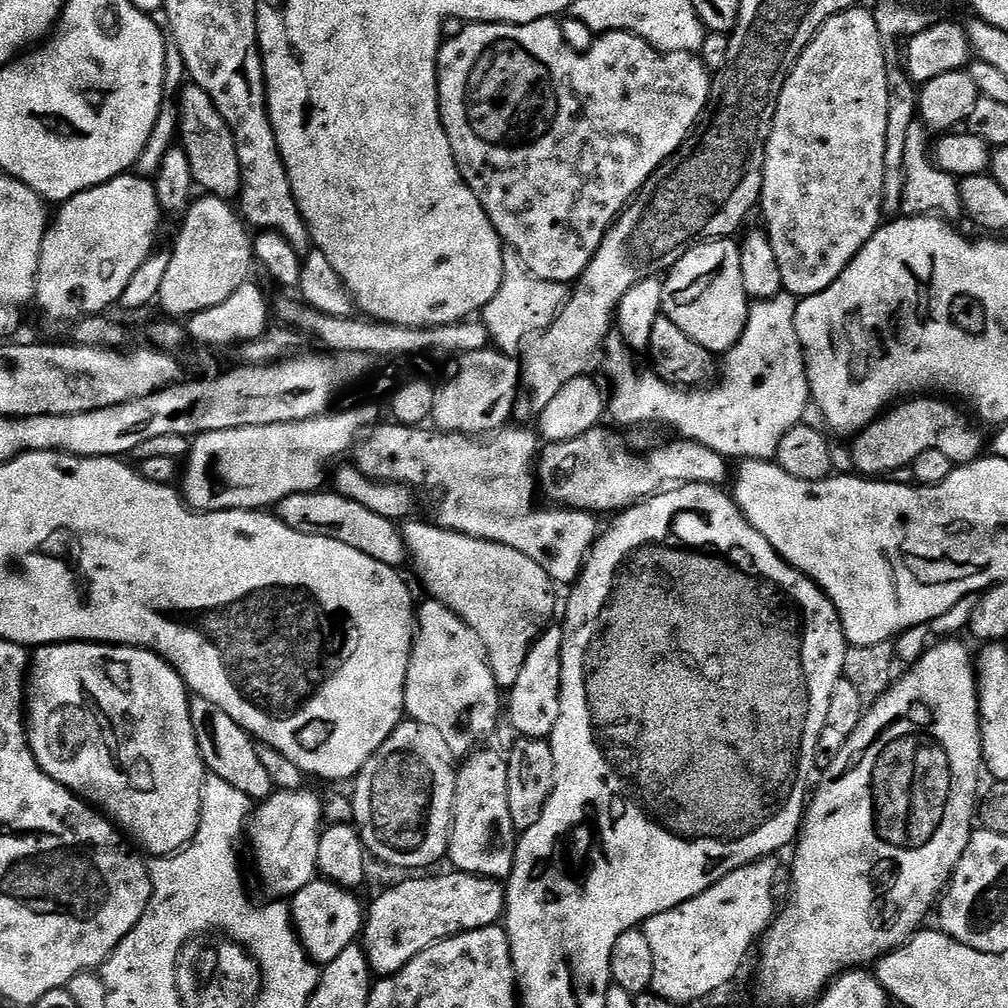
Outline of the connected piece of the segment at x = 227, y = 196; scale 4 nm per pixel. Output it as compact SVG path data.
M188 82L185 85L180 92L178 144L190 160L192 183L201 193L216 196L219 200L235 201L240 194L242 174L234 134L222 114L218 114L218 106L214 106L210 94L206 94L206 90L202 90L197 84Z

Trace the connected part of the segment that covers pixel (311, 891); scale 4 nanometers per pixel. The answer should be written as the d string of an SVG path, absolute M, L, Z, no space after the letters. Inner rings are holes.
M323 878L310 881L302 890L291 897L292 926L295 928L302 946L306 950L308 959L318 966L334 962L346 946L357 943L361 935L364 918L366 915L365 905L360 905L355 891L340 888L336 884Z

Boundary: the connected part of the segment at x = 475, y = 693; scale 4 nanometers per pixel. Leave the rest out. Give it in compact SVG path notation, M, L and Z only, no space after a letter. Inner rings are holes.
M431 598L415 609L415 628L412 637L410 666L406 670L404 710L411 719L422 722L442 734L449 753L453 757L467 758L481 747L480 744L496 728L496 719L502 716L502 692L496 687L496 679L488 664L488 654L480 636L474 634L460 616L454 614L442 602Z

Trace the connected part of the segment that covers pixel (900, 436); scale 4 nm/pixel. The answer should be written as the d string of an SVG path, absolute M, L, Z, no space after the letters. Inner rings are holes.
M908 398L889 407L851 441L853 469L865 478L884 478L892 474L888 472L907 469L925 450L939 450L956 466L981 459L986 438L984 442L983 434L968 424L955 403L947 402L952 403L944 398Z

